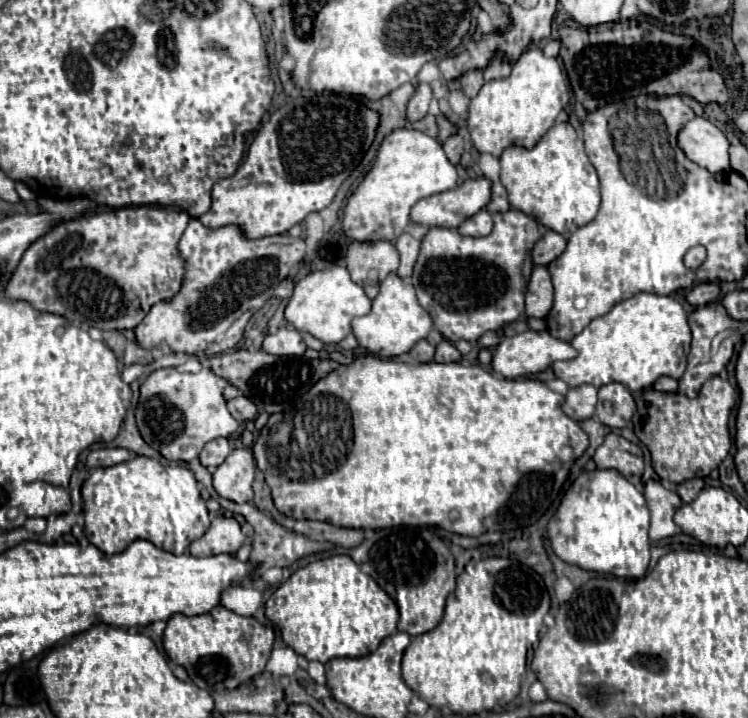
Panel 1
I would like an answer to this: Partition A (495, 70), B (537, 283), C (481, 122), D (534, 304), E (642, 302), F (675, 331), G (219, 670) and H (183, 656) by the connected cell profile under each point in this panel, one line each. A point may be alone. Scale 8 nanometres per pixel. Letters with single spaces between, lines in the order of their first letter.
A
B D
C
E F
G H

